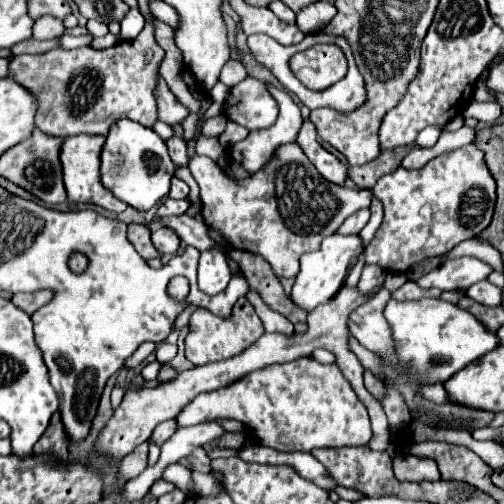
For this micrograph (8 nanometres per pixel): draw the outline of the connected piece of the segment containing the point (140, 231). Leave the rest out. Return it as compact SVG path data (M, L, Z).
M129 224L127 238L129 238L129 242L135 246L135 250L145 260L151 260L151 258L159 258L161 256L157 252L157 248L151 244L151 230L147 226L143 226L143 224Z

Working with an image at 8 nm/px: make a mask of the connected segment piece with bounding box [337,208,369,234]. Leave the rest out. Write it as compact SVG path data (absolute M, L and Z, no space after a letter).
M359 210L353 216L349 216L337 230L337 234L357 234L365 224L369 222L369 210Z

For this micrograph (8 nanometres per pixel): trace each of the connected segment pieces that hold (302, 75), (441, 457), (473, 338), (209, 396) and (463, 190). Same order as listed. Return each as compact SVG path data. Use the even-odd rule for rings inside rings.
M317 44L291 58L293 74L311 90L325 90L347 74L347 60L339 46Z
M443 442L410 443L407 450L417 456L434 459L439 465L443 480L465 480L493 496L493 468L485 464L473 450Z
M389 298L383 314L391 326L399 364L403 364L403 368L409 366L411 372L419 372L423 380L447 380L469 362L497 348L495 332L485 330L485 326L467 310L461 310L457 304L445 302L441 298L421 298L407 302Z
M299 358L255 370L225 390L199 394L177 416L179 426L217 420L239 420L247 424L249 434L259 444L285 452L309 452L327 446L365 446L373 436L369 412L337 364L319 364L313 358Z
M473 144L445 152L429 160L419 170L407 170L399 166L395 172L379 178L373 190L375 198L383 204L383 222L365 250L365 260L367 264L379 264L387 272L407 272L407 268L411 268L413 264L449 252L449 248L453 248L455 244L477 236L491 222L497 200L495 180L485 164L483 150L475 148Z

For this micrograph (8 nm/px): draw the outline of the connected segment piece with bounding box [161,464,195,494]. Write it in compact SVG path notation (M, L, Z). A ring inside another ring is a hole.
M169 464L165 470L163 470L163 480L167 482L173 482L179 490L183 490L185 494L193 494L193 480L191 480L191 474L185 466L181 464Z

